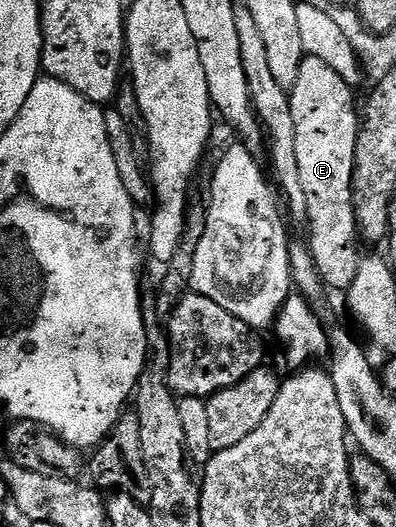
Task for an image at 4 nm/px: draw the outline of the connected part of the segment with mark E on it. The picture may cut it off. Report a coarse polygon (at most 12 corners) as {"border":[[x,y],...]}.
{"border":[[305,55],[289,89],[308,247],[356,278],[355,89]]}

